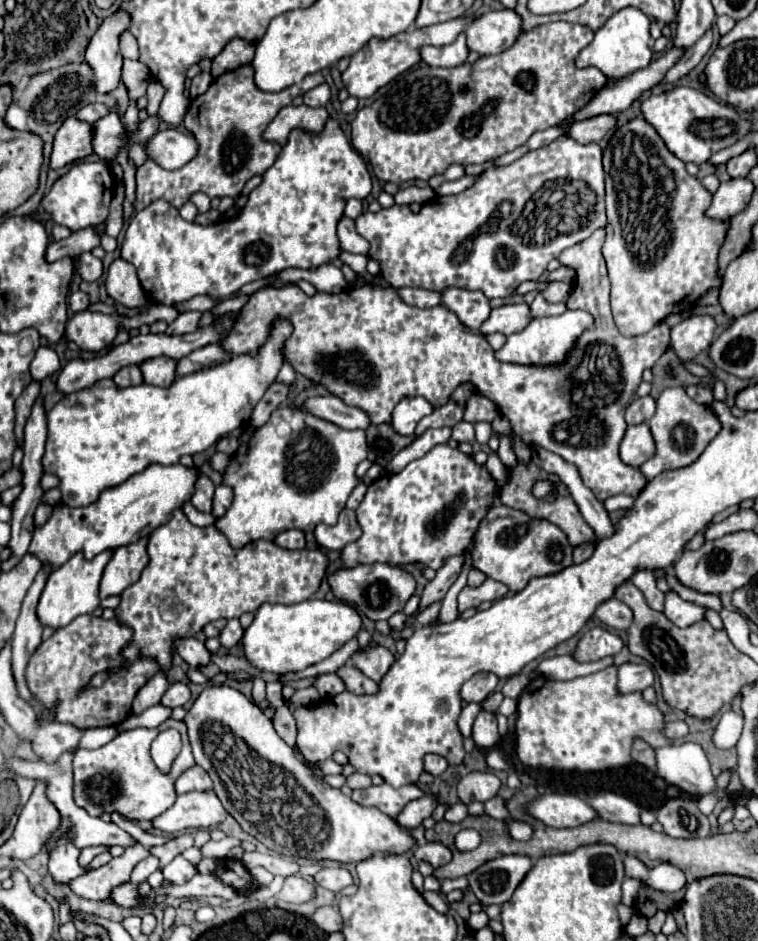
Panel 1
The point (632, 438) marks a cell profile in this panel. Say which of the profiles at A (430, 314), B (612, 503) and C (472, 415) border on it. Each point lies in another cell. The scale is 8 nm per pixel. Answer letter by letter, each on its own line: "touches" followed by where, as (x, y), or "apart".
A: touches (619, 453)
B: apart
C: apart

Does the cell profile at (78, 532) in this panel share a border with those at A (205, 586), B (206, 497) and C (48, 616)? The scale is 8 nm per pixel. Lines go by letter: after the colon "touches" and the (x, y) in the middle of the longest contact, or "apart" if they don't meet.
A: touches (164, 523)
B: touches (194, 486)
C: touches (84, 557)

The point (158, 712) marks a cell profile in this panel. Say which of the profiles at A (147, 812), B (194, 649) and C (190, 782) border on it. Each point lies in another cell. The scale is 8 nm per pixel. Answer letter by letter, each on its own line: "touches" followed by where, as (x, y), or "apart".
A: touches (146, 727)
B: apart
C: apart

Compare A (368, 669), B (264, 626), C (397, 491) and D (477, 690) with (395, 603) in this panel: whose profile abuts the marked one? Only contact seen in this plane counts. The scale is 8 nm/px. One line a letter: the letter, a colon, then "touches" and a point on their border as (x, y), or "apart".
A: apart
B: touches (351, 604)
C: touches (374, 563)
D: apart

